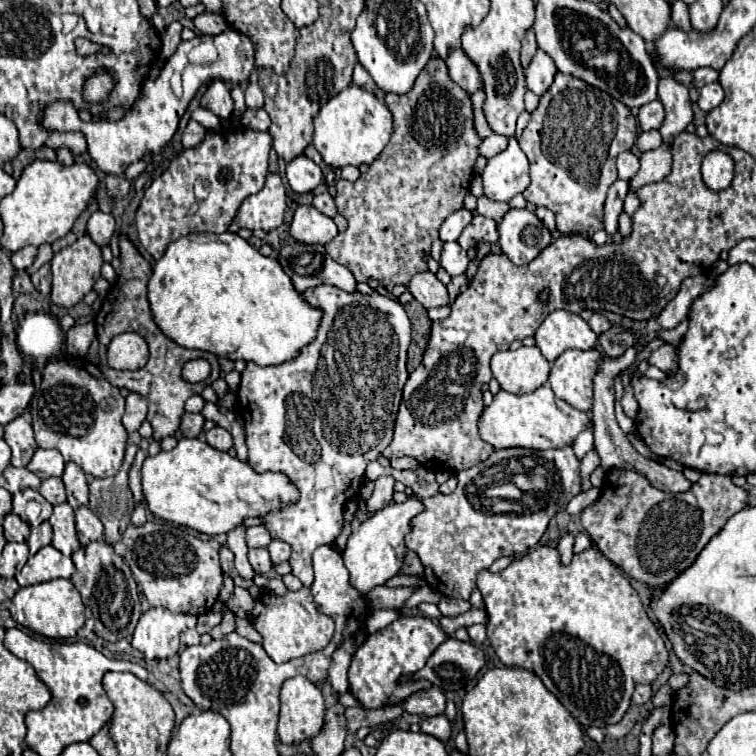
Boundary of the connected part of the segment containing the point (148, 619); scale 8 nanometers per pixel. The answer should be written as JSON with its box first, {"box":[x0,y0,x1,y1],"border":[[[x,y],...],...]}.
{"box":[131,608,197,660],"border":[[[151,608],[141,616],[131,644],[145,660],[171,658],[179,650],[179,634],[195,628],[195,624],[197,618],[191,614],[171,614],[165,608]]]}

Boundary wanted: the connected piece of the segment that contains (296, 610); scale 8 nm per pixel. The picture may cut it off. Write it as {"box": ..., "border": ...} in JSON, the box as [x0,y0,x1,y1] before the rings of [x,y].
{"box":[253,588,333,662],"border":[[[301,588],[299,592],[287,592],[287,596],[275,598],[261,594],[257,598],[255,610],[253,610],[253,626],[263,638],[265,652],[277,662],[287,662],[291,658],[305,656],[309,652],[323,650],[331,636],[333,636],[333,620],[317,610],[313,604],[313,598],[309,594],[309,588]]]}

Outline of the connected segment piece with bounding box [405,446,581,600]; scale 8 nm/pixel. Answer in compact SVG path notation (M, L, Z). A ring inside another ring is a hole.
M571 446L567 448L561 448L561 450L545 450L545 452L535 452L535 450L527 450L527 448L505 448L505 450L495 450L485 462L479 462L475 464L473 468L469 470L463 470L457 474L459 478L459 484L455 488L455 492L451 494L435 494L431 498L425 498L423 500L423 512L419 512L417 516L413 516L411 520L411 532L405 536L405 546L409 550L413 550L423 568L425 568L425 582L441 592L443 596L451 596L451 598L461 598L461 600L469 600L471 592L475 590L475 580L477 580L477 574L485 568L489 568L497 558L501 556L523 556L527 554L543 536L549 520L567 508L569 500L573 496L577 496L581 492L581 476L579 476L579 460L577 456L573 454ZM523 456L537 456L537 458L543 458L543 464L549 466L549 472L547 472L547 478L549 478L549 484L553 484L553 490L547 494L547 504L545 508L541 510L535 510L535 512L523 512L523 514L495 514L491 512L491 504L487 504L487 496L483 496L483 492L493 486L495 482L505 482L505 476L509 472L515 472L511 470L513 466L513 460L521 460Z

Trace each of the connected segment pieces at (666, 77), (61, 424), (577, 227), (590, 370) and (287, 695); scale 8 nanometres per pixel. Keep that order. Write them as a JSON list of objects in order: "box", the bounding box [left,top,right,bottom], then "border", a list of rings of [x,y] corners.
[{"box":[657,68,693,144],"border":[[[657,68],[659,72],[659,98],[665,106],[665,122],[659,128],[663,142],[671,144],[673,138],[687,128],[693,120],[689,88],[675,80],[675,72],[669,68]]]},{"box":[29,360,127,478],"border":[[[51,360],[43,370],[43,382],[35,392],[29,412],[39,448],[55,448],[67,462],[75,462],[95,478],[115,476],[121,470],[127,448],[127,430],[121,424],[125,400],[103,378],[93,378],[67,360]]]},{"box":[519,74,637,236],"border":[[[555,74],[553,92],[551,88],[541,96],[539,106],[531,114],[529,124],[519,136],[519,146],[527,154],[531,164],[531,184],[523,196],[535,206],[545,206],[557,216],[557,230],[561,234],[587,234],[593,236],[603,228],[603,202],[609,186],[617,180],[615,160],[623,150],[631,150],[637,138],[637,118],[631,110],[609,94],[589,86],[587,82],[569,76]]]},{"box":[549,350,603,412],"border":[[[567,350],[555,362],[549,384],[557,398],[565,400],[577,410],[589,412],[593,408],[593,376],[597,364],[603,360],[599,350]]]},{"box":[277,676,323,744],"border":[[[305,676],[289,678],[281,688],[277,736],[283,744],[311,740],[323,726],[323,694]]]}]

